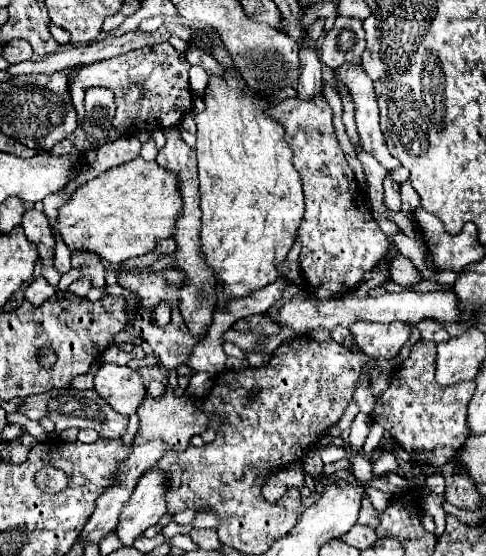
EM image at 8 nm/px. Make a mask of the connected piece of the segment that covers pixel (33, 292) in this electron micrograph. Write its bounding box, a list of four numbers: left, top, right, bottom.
[25,278,55,304]

